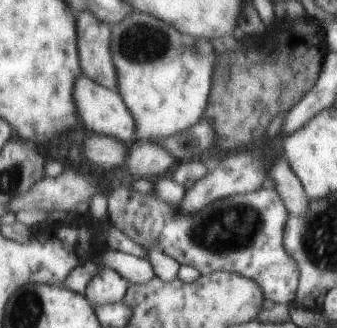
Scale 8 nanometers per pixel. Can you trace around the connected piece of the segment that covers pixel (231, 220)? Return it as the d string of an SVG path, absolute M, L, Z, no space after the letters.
M109 174L107 180L111 188L106 194L106 222L121 232L129 232L138 245L160 250L178 265L192 266L200 275L217 271L241 275L255 281L267 300L293 305L299 270L283 246L288 212L275 188L261 187L247 194L228 196L185 217L176 206L133 191L127 180L121 180L123 186L119 186L119 174Z

